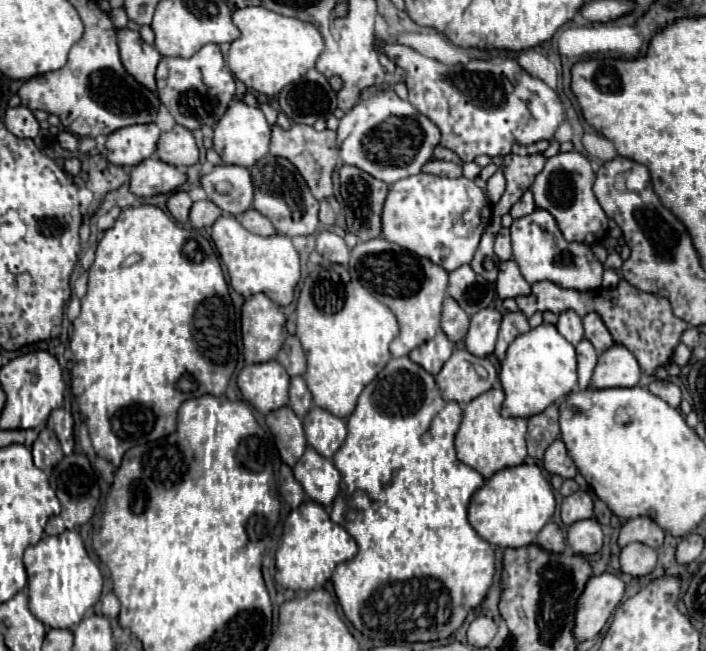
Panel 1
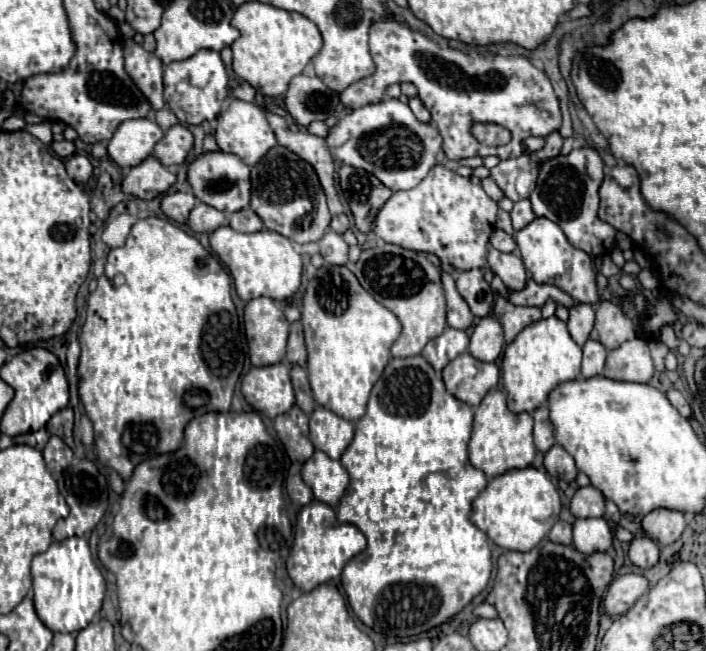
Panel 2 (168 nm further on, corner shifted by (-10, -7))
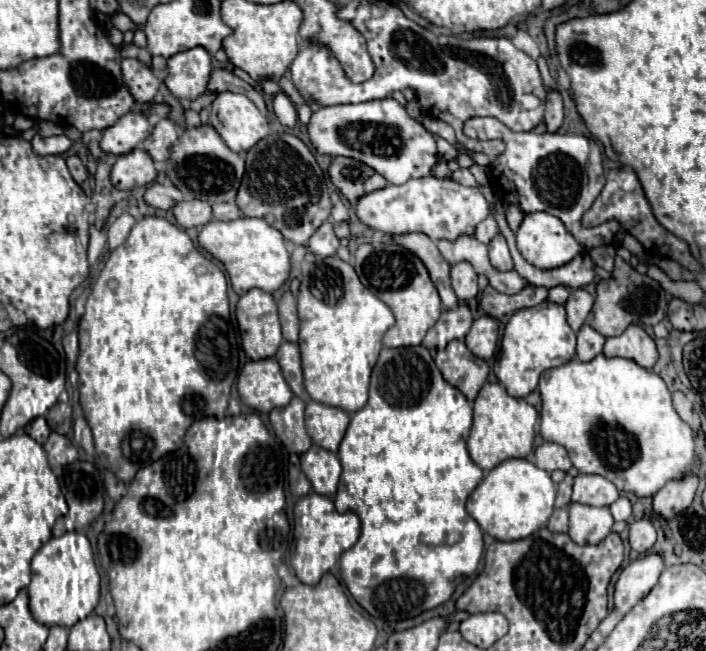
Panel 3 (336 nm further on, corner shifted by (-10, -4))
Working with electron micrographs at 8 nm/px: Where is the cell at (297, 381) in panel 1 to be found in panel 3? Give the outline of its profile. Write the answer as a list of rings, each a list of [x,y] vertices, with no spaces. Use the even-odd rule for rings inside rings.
[[[284,340],[274,358],[278,360],[278,364],[282,368],[282,374],[284,374],[284,380],[288,382],[292,392],[296,396],[300,396],[304,392],[304,376],[302,376],[302,364],[300,364],[298,346]]]

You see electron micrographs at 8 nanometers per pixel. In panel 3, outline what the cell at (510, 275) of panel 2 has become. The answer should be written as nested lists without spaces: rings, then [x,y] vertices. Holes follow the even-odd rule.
[[[496,234],[490,242],[488,242],[488,254],[490,254],[490,264],[502,272],[514,270],[510,252],[508,252],[508,244],[506,238],[502,234]]]

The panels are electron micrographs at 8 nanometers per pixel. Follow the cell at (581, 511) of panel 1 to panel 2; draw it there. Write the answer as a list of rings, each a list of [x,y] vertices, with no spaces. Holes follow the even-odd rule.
[[[580,487],[570,503],[570,511],[576,519],[604,517],[604,497],[594,487]]]

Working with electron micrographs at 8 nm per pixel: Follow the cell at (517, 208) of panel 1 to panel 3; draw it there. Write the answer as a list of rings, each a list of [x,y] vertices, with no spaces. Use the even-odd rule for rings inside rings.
[[[508,206],[508,208],[506,208],[506,222],[508,222],[508,226],[510,226],[512,232],[518,230],[522,218],[524,218],[524,212],[522,212],[518,206]]]

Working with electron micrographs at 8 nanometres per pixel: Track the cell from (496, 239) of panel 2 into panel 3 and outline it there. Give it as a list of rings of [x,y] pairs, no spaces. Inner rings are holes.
[[[492,216],[484,218],[484,220],[476,226],[476,232],[474,232],[474,236],[476,236],[480,242],[484,242],[484,244],[488,244],[496,234],[498,234],[498,224],[496,224],[496,220],[494,220]]]

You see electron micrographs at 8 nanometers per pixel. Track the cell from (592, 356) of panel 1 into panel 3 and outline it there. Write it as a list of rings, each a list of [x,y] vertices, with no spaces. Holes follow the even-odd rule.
[[[584,324],[578,330],[578,346],[576,346],[576,356],[578,360],[592,360],[594,356],[598,356],[602,352],[604,346],[604,336],[600,336],[600,332],[596,332],[592,326]]]

